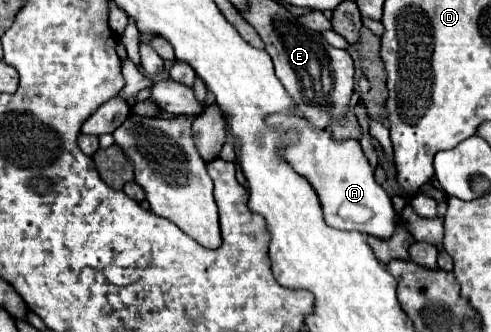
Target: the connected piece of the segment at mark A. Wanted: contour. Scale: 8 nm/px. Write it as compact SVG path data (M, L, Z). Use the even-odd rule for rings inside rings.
M274 114L272 118L268 118L268 124L276 126L278 130L284 130L290 126L300 130L300 140L296 144L284 146L282 154L292 164L292 168L304 178L308 178L308 182L314 186L322 202L324 220L328 222L328 226L338 230L358 230L378 238L392 236L392 230L396 226L392 200L384 192L384 188L374 180L374 172L368 160L364 158L364 152L358 140L342 140L342 142L332 140L328 132L312 128L300 116L290 118L286 114Z

